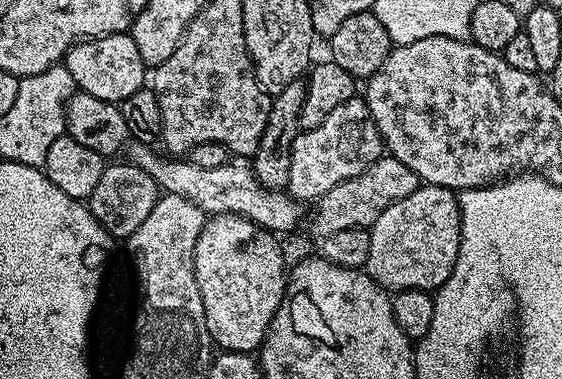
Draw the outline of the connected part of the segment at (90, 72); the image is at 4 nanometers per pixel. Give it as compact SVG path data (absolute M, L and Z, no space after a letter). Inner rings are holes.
M129 32L79 41L66 52L64 64L81 92L105 101L124 102L148 81L148 66L140 59L140 51L136 51L136 43Z

